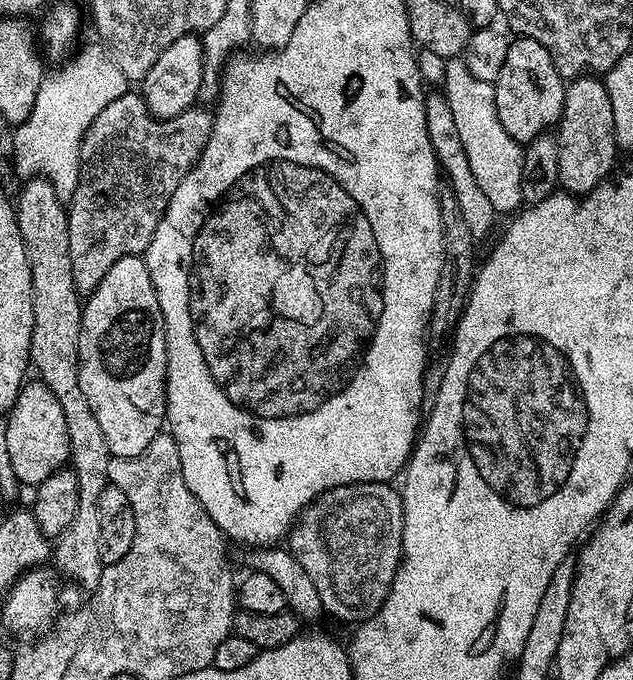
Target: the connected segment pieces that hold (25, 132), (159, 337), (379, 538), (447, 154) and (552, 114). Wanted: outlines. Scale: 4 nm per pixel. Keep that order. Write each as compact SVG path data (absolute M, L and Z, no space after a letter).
M100 42L88 44L69 64L61 66L57 72L49 71L45 75L42 86L38 90L38 98L34 98L34 110L30 112L30 118L22 124L15 125L12 136L12 152L14 167L21 177L43 178L49 180L54 190L61 198L70 198L78 186L80 177L80 147L84 135L98 114L114 102L114 98L122 98L124 92L129 91L130 81L126 74L118 68L118 63Z
M143 256L118 258L118 262L114 262L114 266L110 266L106 278L102 278L102 282L98 282L98 286L93 292L87 293L80 314L78 354L80 355L82 394L86 394L86 398L90 402L90 410L94 410L94 418L98 418L102 434L106 438L106 446L110 446L113 456L134 458L138 454L142 454L142 450L146 450L146 446L150 446L150 442L154 442L156 435L165 431L168 415L168 351L164 337L164 319L162 318L162 310L158 306L158 294L154 290L154 282L150 278L150 270Z
M391 483L347 484L326 490L313 500L296 518L286 544L296 561L310 574L316 587L315 595L332 616L359 625L377 612L386 602L402 559L402 530L404 529L404 502Z
M429 91L425 102L426 129L429 131L430 148L433 157L442 173L443 179L454 190L454 198L458 198L458 206L470 229L472 239L483 242L492 232L496 224L498 213L494 206L490 206L490 198L482 194L478 182L474 182L474 174L470 171L470 162L466 162L466 152L462 147L462 138L458 129L454 127L454 114L450 114L450 102L439 92Z
M517 35L515 39L508 45L506 62L502 62L502 74L498 74L494 87L498 122L502 122L510 138L523 146L559 125L566 82L558 74L542 42L534 42L534 38L522 35Z

